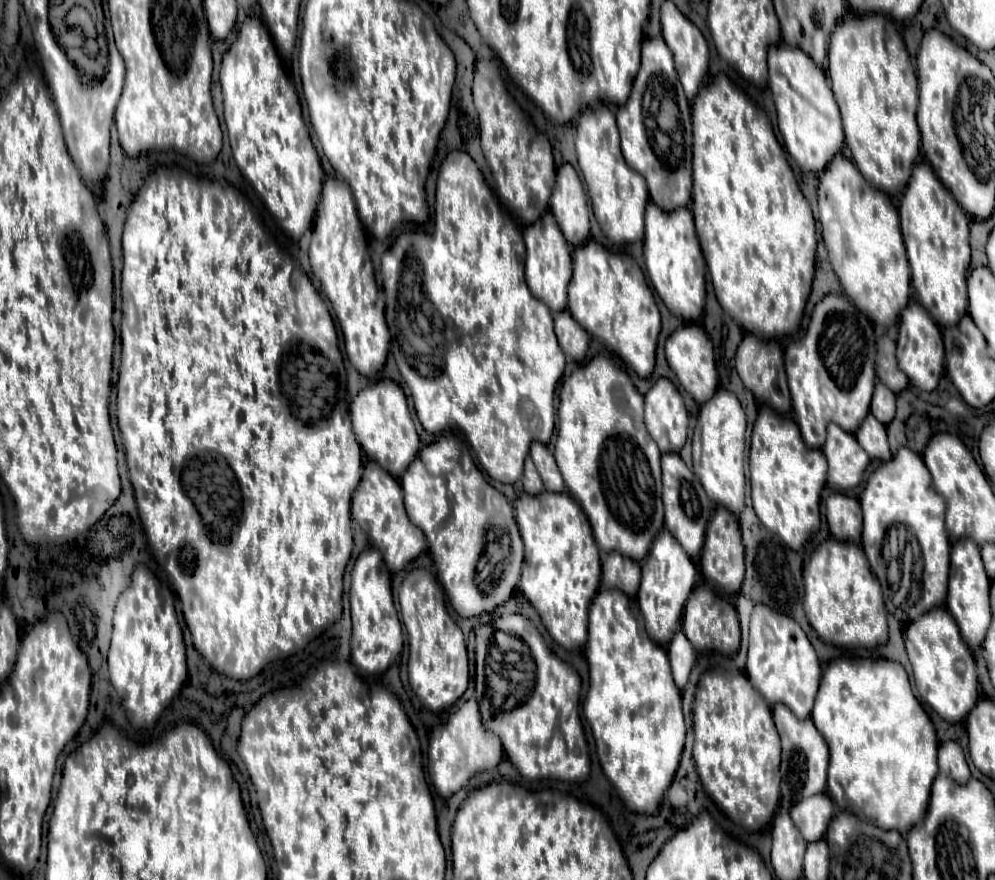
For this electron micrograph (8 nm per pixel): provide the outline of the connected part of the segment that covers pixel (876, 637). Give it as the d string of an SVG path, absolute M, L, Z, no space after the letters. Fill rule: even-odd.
M824 541L804 565L804 611L818 637L828 645L878 647L888 641L882 589L858 545Z

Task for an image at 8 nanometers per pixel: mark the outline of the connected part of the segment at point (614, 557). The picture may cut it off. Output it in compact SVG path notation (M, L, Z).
M608 553L602 565L602 589L620 589L628 597L636 595L640 585L640 565L620 557L620 553Z

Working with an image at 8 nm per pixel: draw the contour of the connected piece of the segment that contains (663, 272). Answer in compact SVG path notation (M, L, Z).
M652 201L646 205L646 239L644 239L644 261L648 277L658 291L666 309L682 317L684 321L700 321L706 297L706 263L696 241L696 229L692 225L692 213L688 209L676 209L676 213L664 213L656 209Z

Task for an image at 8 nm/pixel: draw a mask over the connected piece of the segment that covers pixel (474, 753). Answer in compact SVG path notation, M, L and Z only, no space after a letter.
M468 699L460 711L456 711L444 727L436 729L430 737L428 747L428 773L434 783L434 789L442 799L452 797L458 789L462 789L476 773L494 769L502 759L500 739L492 737L492 733L484 733L484 725L480 721L476 699Z

